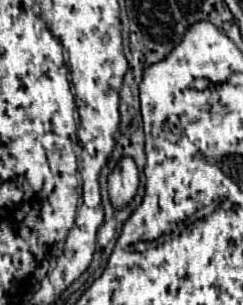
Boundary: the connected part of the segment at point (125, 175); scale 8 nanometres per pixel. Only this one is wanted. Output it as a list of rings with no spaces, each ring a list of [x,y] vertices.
[[[122,158],[108,178],[108,192],[110,192],[112,206],[116,210],[128,206],[136,196],[138,186],[140,186],[140,178],[138,178],[138,168],[134,160]]]

